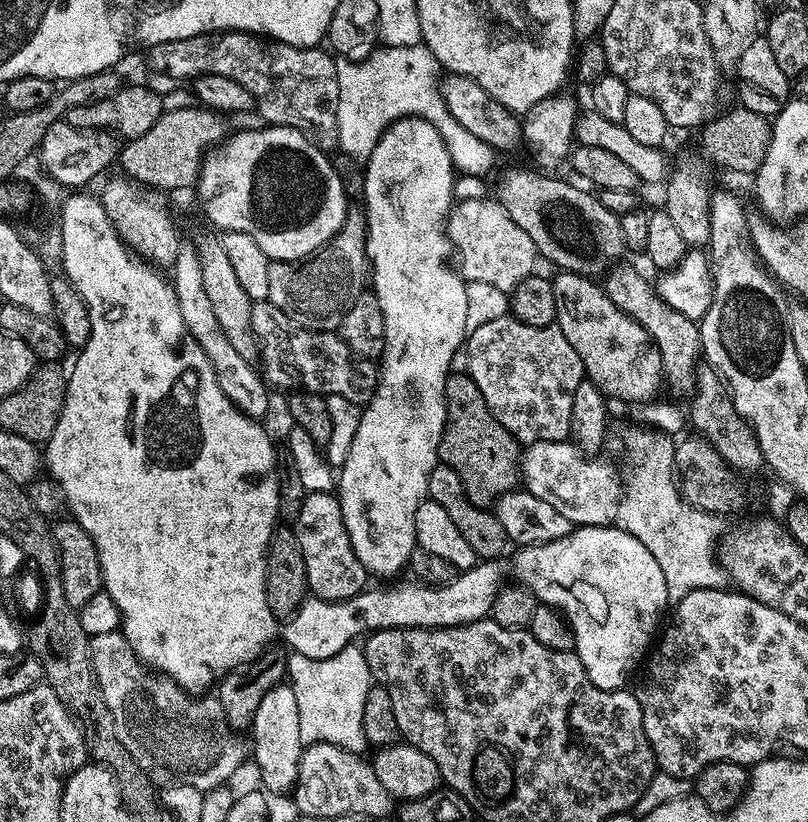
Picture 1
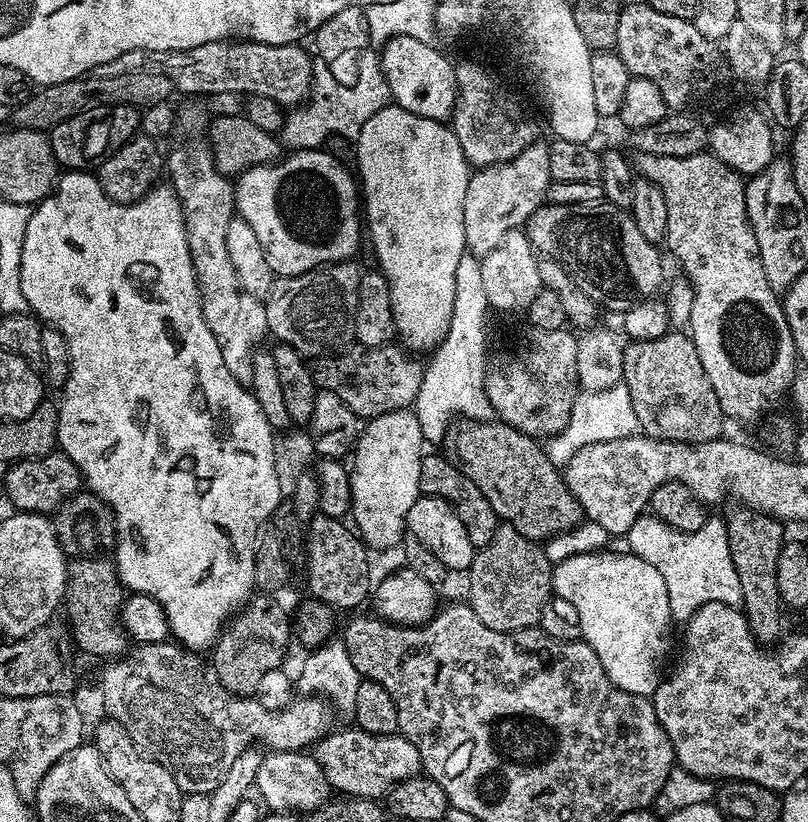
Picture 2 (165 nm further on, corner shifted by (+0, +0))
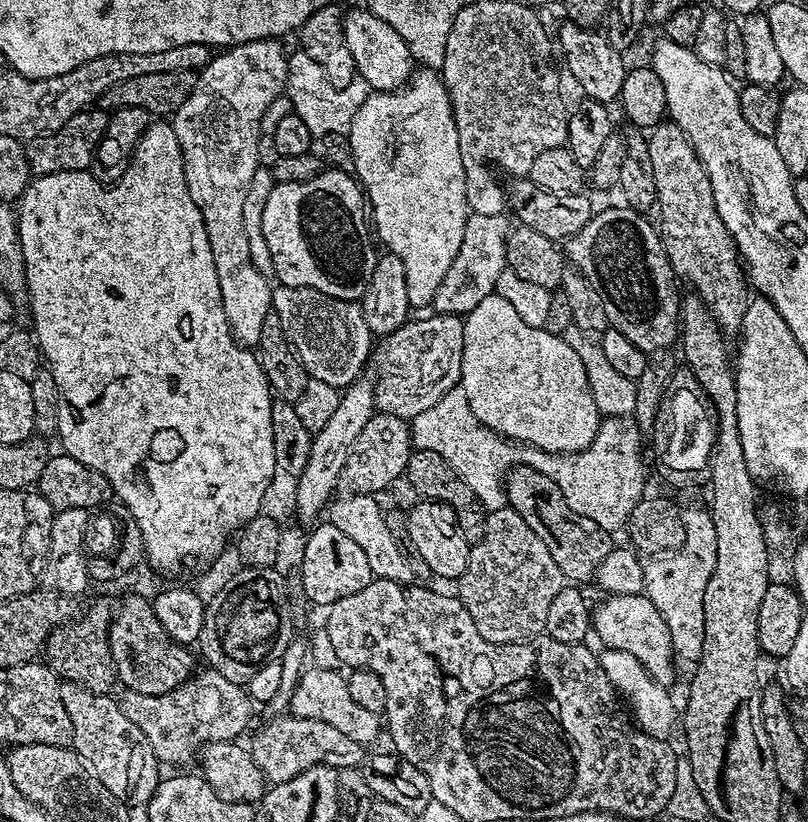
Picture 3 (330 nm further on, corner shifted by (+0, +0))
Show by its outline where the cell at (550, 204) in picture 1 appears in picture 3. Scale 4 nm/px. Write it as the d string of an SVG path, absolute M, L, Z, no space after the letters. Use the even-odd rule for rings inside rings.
M627 206L620 208L604 208L597 211L566 242L566 260L576 271L581 272L584 277L602 294L604 313L608 316L611 327L617 328L638 350L646 353L671 349L674 342L678 340L678 321L680 319L680 302L682 292L676 289L678 277L672 268L670 258L664 249L664 243L660 237L657 225L651 224L649 218L643 212L636 212Z

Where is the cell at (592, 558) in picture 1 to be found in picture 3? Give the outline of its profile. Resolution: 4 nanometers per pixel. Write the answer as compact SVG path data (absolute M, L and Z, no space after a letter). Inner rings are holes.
M609 595L604 598L600 608L598 604L594 612L594 632L595 635L600 635L604 648L626 650L626 654L634 654L634 658L642 662L642 666L650 674L650 678L654 678L654 682L671 685L671 680L676 676L677 661L674 659L670 630L667 629L662 614L654 606L654 602L648 600L647 595Z

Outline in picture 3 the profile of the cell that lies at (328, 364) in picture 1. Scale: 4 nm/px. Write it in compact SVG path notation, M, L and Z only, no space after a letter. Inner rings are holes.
M431 314L421 320L410 318L394 334L383 337L374 348L376 376L374 375L376 412L394 414L398 418L413 421L418 414L429 410L439 399L460 382L462 350L464 349L464 322L456 314Z

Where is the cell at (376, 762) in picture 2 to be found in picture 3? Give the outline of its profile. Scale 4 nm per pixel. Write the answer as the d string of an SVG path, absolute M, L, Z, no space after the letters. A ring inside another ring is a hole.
M283 714L267 721L263 727L265 728L250 743L250 751L254 762L258 762L264 772L265 781L272 784L286 782L302 774L302 770L319 764L328 764L337 770L356 770L366 759L365 745L354 742L354 738L346 738L346 734L334 730L334 726L318 722L314 718Z

